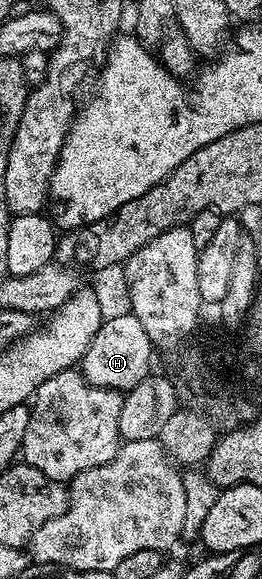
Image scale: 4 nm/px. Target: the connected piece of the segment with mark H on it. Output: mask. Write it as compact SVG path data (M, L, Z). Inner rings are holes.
M123 312L115 318L107 317L103 321L102 327L98 329L85 356L82 357L80 369L82 375L94 386L127 392L152 374L150 350L152 351L152 339L148 336L144 324L140 324L135 314Z

